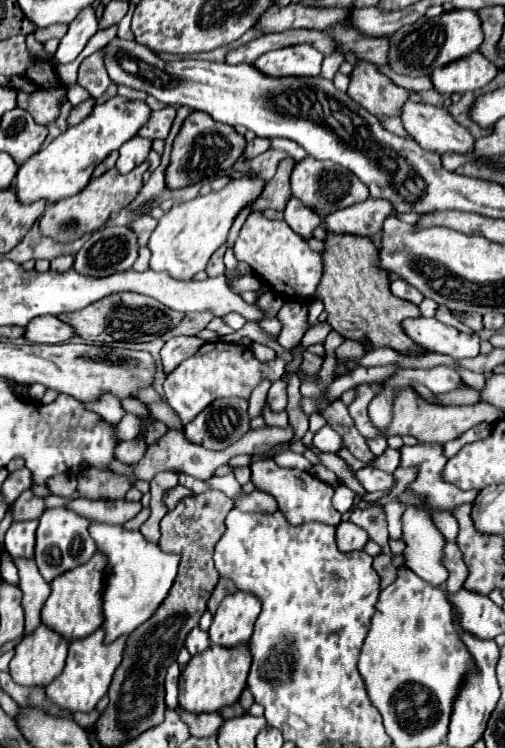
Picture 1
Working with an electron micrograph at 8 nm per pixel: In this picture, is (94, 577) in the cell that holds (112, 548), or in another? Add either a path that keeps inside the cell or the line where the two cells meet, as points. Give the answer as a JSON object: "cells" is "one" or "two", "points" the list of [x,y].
{"cells":"two","points":[[97,550],[104,553],[108,560],[108,564],[105,570],[105,589],[103,594],[104,622],[101,628]]}

